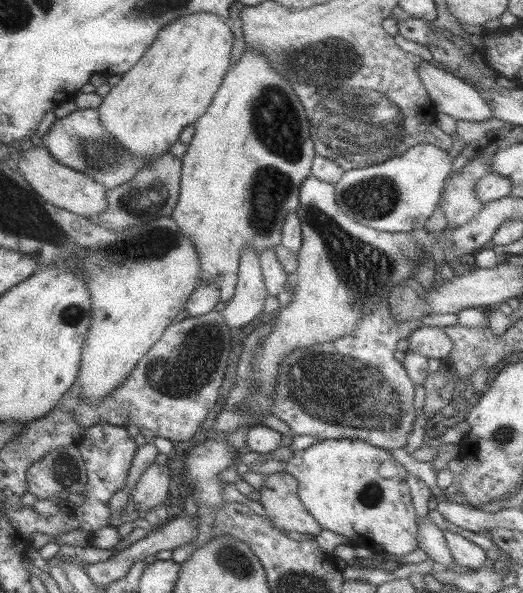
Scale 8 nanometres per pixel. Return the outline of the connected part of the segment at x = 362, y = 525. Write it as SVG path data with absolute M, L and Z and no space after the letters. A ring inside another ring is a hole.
M357 439L322 440L304 450L294 451L292 457L284 462L282 472L297 480L297 497L321 529L346 537L353 547L364 546L392 556L406 556L417 548L417 521L405 483L407 474L404 467L396 463L388 451ZM383 462L393 462L396 468L394 476L383 478L378 474L378 468Z

